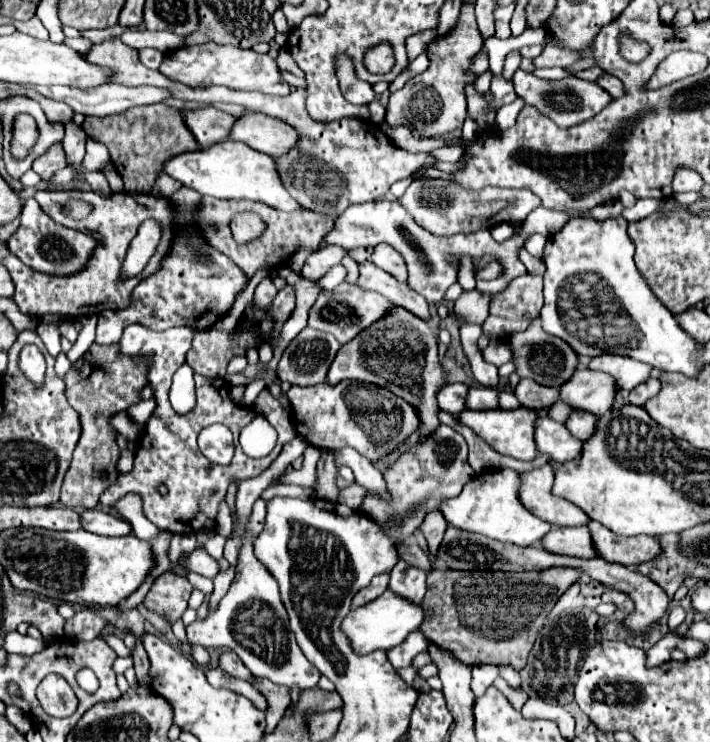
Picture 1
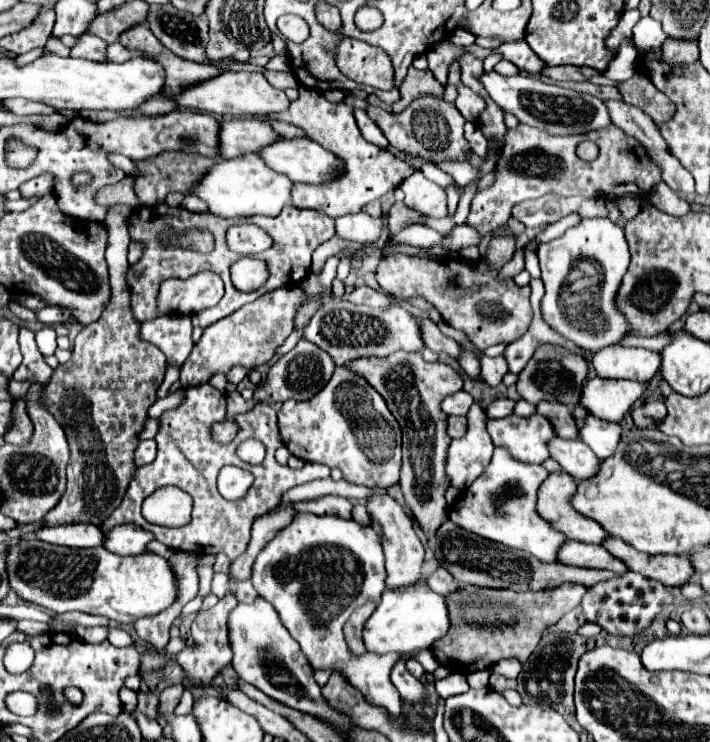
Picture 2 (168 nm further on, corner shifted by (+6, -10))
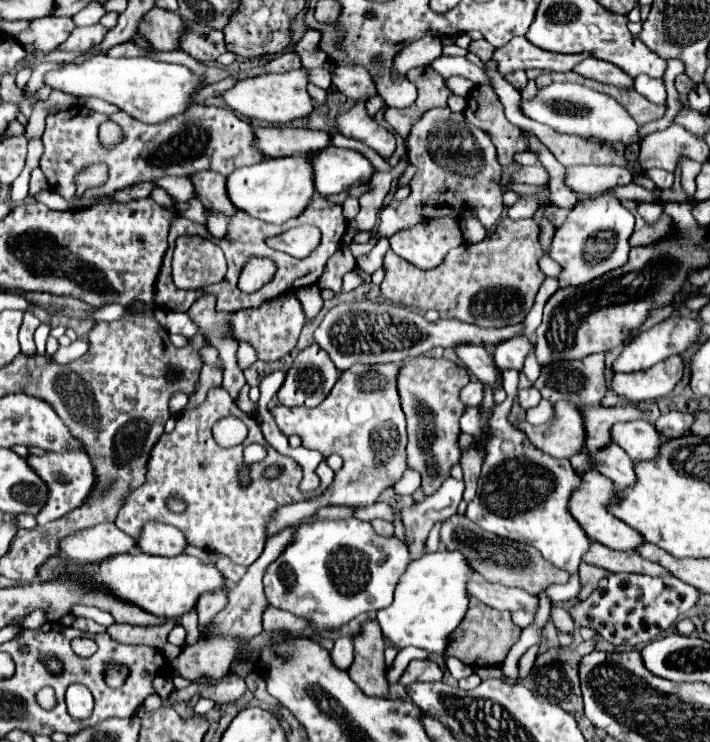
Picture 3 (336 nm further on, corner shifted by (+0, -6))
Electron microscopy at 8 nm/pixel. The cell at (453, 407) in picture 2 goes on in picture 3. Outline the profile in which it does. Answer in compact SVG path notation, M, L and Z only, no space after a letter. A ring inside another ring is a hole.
M476 381L476 383L468 383L462 391L460 391L460 399L466 407L476 407L480 403L480 399L484 397L484 389L482 389L482 383Z

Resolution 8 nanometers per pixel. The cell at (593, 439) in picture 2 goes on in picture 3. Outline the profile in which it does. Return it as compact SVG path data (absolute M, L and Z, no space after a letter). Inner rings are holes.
M628 421L616 423L610 431L612 443L622 447L634 461L652 459L658 455L660 435L652 423L646 421Z

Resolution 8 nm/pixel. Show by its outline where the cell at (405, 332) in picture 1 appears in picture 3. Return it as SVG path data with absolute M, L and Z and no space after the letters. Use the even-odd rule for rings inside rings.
M416 357L406 359L398 371L396 383L400 393L402 411L408 421L408 467L422 475L424 495L432 495L450 477L452 465L460 461L460 425L458 419L464 413L464 403L460 403L460 389L468 385L468 369L456 365L448 359Z

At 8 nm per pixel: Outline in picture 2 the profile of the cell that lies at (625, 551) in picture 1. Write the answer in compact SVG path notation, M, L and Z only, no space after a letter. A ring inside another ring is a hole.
M608 537L604 543L606 551L622 559L630 571L636 571L648 579L656 579L666 587L682 587L692 581L694 567L684 555L648 555L640 553L628 543Z

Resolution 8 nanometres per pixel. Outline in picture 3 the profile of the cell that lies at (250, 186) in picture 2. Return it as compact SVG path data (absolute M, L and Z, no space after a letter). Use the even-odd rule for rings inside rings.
M304 155L264 159L256 165L234 169L226 179L226 187L230 201L238 211L272 225L282 225L288 219L300 215L300 211L304 211L308 201L316 195L310 163Z

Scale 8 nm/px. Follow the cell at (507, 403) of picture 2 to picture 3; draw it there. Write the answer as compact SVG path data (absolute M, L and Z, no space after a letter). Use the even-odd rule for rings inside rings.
M534 387L524 389L524 391L518 391L518 403L520 403L522 409L530 409L530 407L534 407L540 399L542 399L542 397L540 397L540 391L536 391Z

